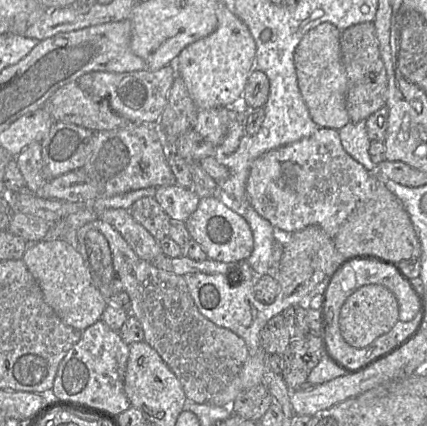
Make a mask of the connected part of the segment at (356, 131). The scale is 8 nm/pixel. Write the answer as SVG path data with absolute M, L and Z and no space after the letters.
M366 120L359 122L350 121L338 132L345 151L368 171L376 172L376 164L372 162L369 155L372 141L368 137Z

